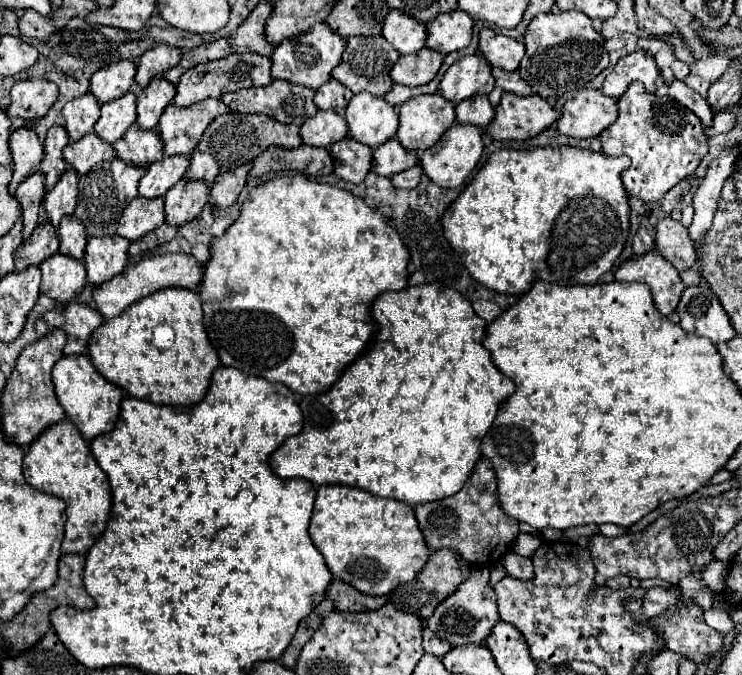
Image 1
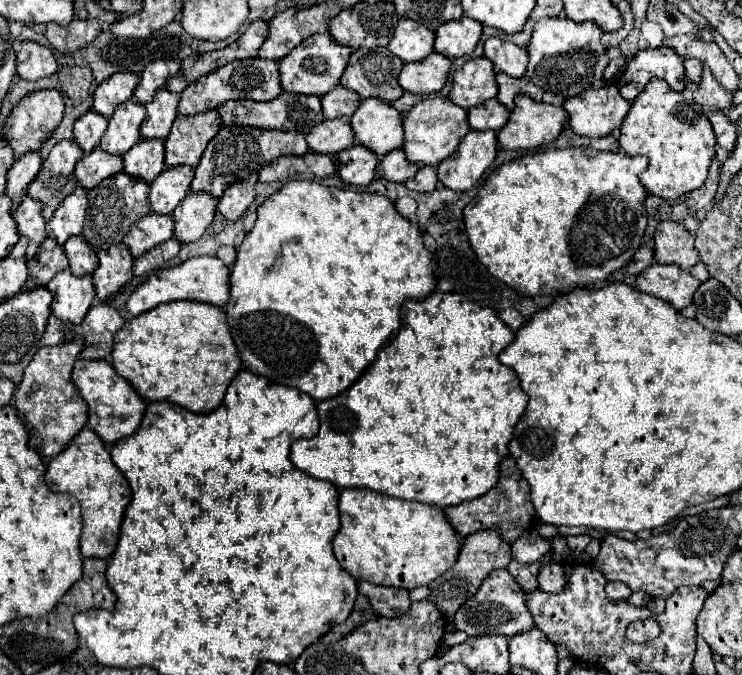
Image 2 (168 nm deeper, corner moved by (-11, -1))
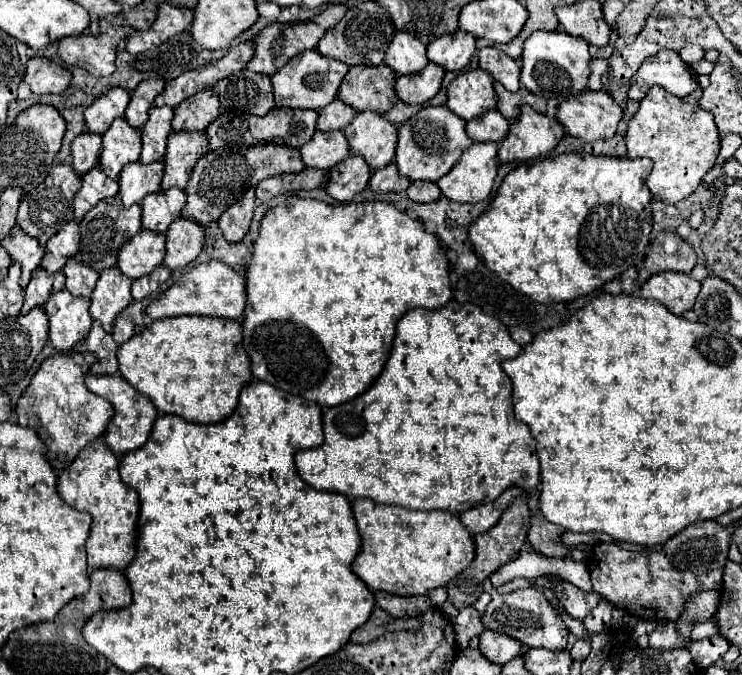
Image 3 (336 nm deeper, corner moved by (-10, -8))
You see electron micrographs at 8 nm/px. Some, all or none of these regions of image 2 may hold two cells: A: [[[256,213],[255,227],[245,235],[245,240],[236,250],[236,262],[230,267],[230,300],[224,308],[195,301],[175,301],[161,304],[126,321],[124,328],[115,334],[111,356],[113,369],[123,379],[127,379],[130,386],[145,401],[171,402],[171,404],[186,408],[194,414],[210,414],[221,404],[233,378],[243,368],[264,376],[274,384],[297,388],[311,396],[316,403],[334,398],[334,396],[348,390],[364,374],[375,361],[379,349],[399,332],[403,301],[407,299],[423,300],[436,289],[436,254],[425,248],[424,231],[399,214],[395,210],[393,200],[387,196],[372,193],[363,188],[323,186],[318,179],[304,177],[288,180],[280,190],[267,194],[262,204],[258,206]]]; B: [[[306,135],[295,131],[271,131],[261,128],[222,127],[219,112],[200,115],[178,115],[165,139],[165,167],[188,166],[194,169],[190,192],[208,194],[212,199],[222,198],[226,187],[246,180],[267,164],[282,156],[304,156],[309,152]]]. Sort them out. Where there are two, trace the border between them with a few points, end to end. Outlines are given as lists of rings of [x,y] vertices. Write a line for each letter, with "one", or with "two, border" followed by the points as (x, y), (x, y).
A: two, border (223, 308), (230, 336), (238, 351), (243, 367)
B: two, border (222, 127), (210, 139), (202, 151), (195, 168)

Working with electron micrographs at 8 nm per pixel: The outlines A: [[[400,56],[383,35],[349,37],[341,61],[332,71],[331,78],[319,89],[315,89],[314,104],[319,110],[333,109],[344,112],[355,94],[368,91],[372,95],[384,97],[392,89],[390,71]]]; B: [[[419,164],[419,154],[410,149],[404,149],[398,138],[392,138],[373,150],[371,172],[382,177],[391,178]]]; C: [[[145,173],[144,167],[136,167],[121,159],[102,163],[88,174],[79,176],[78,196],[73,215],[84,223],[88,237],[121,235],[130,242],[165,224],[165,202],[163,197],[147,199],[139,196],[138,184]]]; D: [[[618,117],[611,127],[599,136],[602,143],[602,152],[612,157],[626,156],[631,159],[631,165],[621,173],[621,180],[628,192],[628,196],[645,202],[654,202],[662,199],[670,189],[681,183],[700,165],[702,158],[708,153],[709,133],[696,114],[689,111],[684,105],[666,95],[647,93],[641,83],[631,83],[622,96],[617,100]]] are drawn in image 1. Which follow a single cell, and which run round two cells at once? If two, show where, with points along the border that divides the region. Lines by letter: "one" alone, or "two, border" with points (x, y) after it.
A: two, border (331, 78), (339, 80), (355, 93)
B: one
C: two, border (138, 196), (121, 212), (116, 227), (117, 233)
D: one

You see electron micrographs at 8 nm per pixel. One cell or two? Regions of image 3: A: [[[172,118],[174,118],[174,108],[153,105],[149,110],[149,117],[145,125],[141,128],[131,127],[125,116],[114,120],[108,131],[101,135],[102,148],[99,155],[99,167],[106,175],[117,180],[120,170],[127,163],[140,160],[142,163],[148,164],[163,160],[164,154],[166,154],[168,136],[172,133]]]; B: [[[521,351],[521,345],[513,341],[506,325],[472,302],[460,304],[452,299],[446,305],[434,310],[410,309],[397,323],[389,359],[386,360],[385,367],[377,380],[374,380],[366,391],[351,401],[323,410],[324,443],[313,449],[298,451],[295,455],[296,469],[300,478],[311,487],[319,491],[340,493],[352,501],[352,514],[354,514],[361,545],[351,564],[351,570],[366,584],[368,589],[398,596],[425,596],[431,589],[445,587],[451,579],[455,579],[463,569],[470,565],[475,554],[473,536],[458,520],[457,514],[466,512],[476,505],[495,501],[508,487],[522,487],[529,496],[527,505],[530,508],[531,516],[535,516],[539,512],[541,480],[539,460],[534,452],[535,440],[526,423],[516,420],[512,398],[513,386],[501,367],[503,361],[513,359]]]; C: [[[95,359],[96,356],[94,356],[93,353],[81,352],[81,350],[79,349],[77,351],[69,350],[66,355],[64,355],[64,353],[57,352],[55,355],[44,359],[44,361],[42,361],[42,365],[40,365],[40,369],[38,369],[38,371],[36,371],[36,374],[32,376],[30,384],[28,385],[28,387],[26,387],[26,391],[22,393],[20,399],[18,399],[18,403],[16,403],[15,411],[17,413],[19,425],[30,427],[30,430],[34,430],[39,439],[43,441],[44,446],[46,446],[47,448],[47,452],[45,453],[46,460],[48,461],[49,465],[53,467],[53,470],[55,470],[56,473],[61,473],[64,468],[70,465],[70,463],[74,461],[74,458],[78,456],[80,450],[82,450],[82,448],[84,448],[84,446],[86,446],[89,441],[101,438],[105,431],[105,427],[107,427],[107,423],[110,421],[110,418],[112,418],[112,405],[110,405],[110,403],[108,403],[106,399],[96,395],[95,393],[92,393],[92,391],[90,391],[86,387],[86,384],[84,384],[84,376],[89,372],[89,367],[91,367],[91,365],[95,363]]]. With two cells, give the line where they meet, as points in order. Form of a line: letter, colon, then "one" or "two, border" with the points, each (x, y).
A: two, border (141, 128), (141, 144), (139, 159)
B: two, border (352, 501), (356, 497), (366, 497), (405, 508), (438, 509), (456, 514)
C: one

